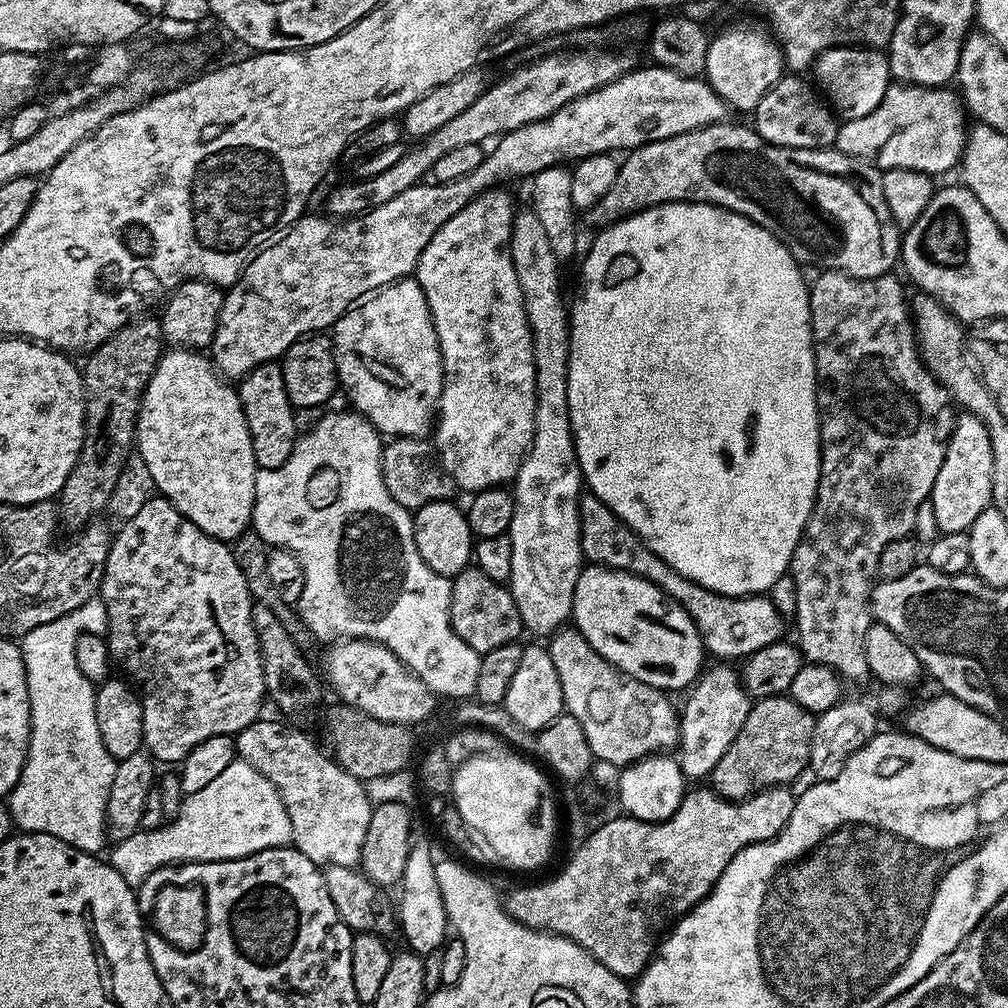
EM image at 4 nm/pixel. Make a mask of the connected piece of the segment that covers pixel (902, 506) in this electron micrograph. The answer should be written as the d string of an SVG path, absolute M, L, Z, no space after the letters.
M831 270L821 271L818 282L811 284L808 290L808 305L810 306L810 318L812 319L812 353L816 359L816 409L820 411L820 477L818 478L818 486L816 487L816 501L812 507L812 513L808 519L808 525L804 528L804 533L800 536L798 546L792 555L792 563L790 565L790 574L794 578L794 592L796 594L796 614L794 623L796 623L796 636L800 653L804 655L805 661L808 664L824 664L828 668L835 670L840 675L841 681L848 682L853 680L854 683L860 684L864 679L869 679L870 673L868 671L868 663L866 662L866 634L872 628L874 617L872 615L872 589L877 583L878 577L876 571L878 570L878 558L882 558L882 550L886 550L886 546L891 540L903 540L913 535L916 527L916 519L918 518L918 510L931 497L932 487L934 486L934 478L938 478L938 470L944 461L944 449L946 447L945 441L940 440L940 436L936 433L936 419L940 416L940 411L943 410L947 404L950 404L950 397L947 390L940 385L935 376L929 372L928 367L924 365L924 361L920 358L920 349L916 343L916 330L914 321L910 315L910 300L906 295L904 297L904 288L895 280L895 275L889 274L887 276L878 276L876 278L866 278L859 280L853 276L848 276L844 272L833 272Z

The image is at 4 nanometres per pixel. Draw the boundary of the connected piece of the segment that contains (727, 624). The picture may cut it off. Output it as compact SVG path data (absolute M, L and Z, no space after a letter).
M591 494L581 495L580 498L580 549L589 565L634 574L678 601L686 614L690 614L704 643L705 653L709 657L716 656L712 658L717 661L743 661L785 635L785 617L780 615L767 595L723 596L678 574L674 566L662 562L662 558L658 558L658 554L654 554L654 550L650 550L650 546L646 546L634 530L630 530L630 526L620 521L610 506Z

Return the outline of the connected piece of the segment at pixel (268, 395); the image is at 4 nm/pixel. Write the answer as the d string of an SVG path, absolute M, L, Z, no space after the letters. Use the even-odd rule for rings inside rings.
M269 362L254 366L239 381L238 395L240 405L250 430L250 446L254 450L254 462L257 469L274 470L290 458L298 439L296 432L297 409L292 407L286 394L286 382L282 382L282 370L279 363Z

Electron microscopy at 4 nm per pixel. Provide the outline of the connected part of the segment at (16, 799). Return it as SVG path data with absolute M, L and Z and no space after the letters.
M93 598L85 602L82 606L78 606L78 608L70 614L66 614L62 618L54 618L54 622L46 622L46 626L38 626L34 630L30 630L19 641L20 651L24 654L24 665L28 671L28 696L30 697L30 706L32 707L32 736L28 740L28 757L24 760L22 774L18 778L14 790L8 793L6 797L8 812L12 816L12 823L21 833L37 832L38 834L50 834L52 837L56 837L60 841L64 841L68 845L82 850L84 853L90 853L92 855L101 853L104 842L107 843L108 840L106 808L108 794L110 794L110 786L112 786L112 780L114 780L118 762L113 758L110 752L106 750L106 746L102 746L102 734L98 734L98 718L94 714L96 688L89 680L82 678L82 670L78 670L78 662L74 658L74 642L78 642L78 638L84 632L104 636L107 630L108 615L106 614L106 606L103 600Z

